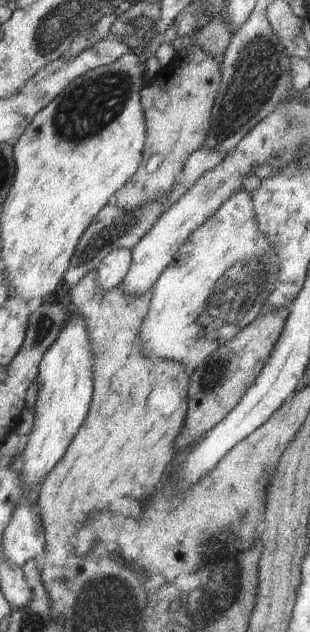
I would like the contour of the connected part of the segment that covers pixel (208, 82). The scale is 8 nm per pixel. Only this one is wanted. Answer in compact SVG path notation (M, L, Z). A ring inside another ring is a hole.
M197 43L184 45L169 64L169 75L142 86L141 104L146 120L146 141L135 174L114 194L112 201L130 211L171 191L188 156L203 146L220 85L220 64Z

